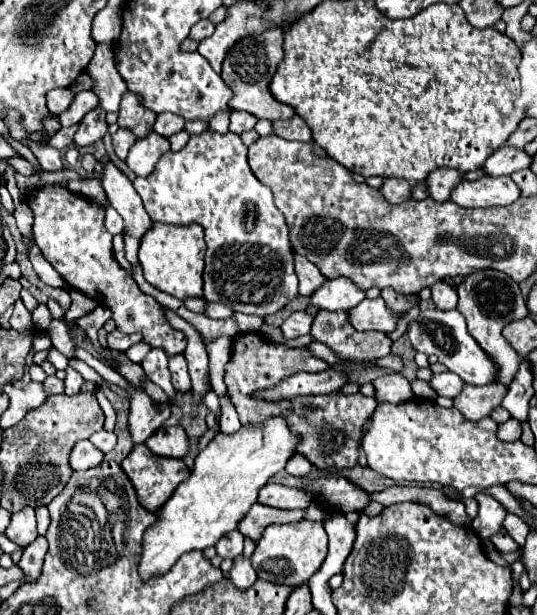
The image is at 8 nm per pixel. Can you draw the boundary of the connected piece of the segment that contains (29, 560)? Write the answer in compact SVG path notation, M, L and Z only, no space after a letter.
M37 537L31 545L27 545L23 549L23 557L21 557L21 561L17 565L25 573L25 581L33 583L33 581L39 579L45 553L47 553L47 539L45 537Z

